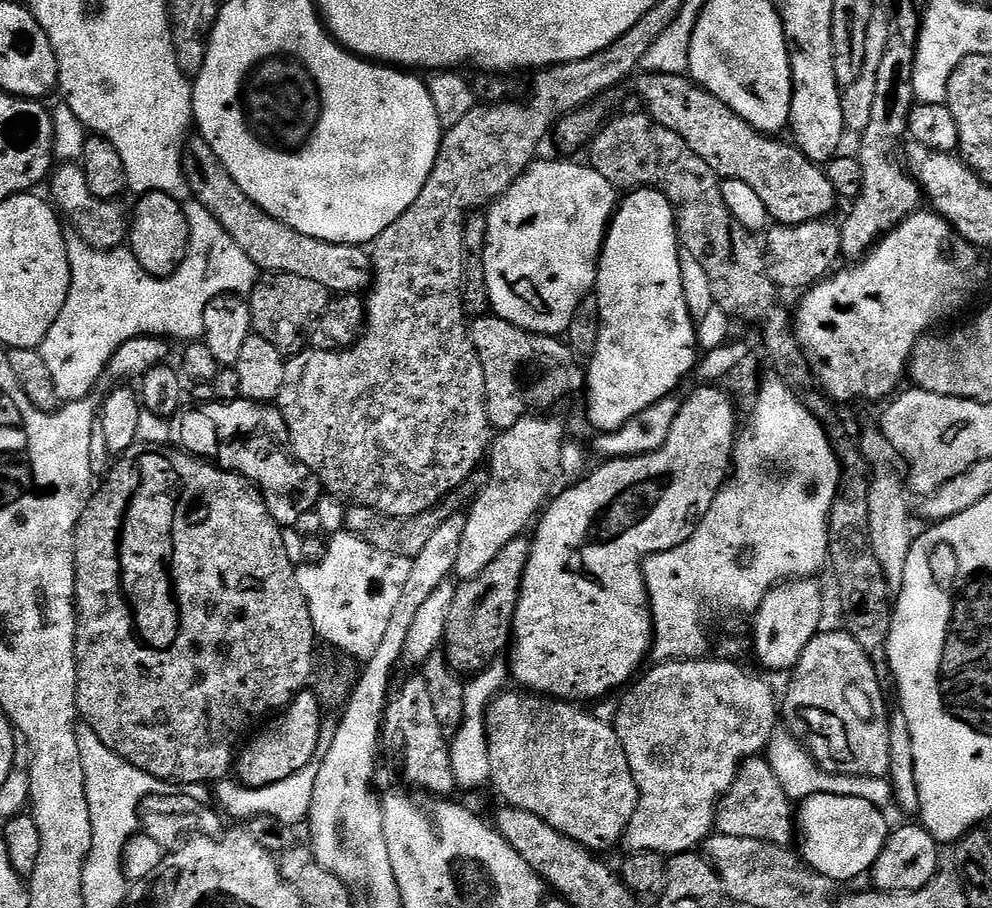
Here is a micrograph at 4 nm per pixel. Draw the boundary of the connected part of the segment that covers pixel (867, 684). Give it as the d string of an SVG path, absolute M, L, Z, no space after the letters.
M821 630L802 650L791 676L788 692L806 715L824 724L828 708L832 708L832 716L840 727L832 736L833 762L853 764L868 778L887 777L892 768L892 724L879 716L884 708L884 688L867 650L848 632Z

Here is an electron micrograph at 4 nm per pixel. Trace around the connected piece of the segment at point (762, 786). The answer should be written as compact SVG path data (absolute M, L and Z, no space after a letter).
M757 754L748 757L741 764L736 781L730 786L730 790L725 792L718 805L718 824L722 827L723 835L741 836L742 838L758 838L766 842L774 842L785 846L791 845L794 840L794 804L788 795L783 781L774 774L774 770L768 765L767 759L763 755Z

